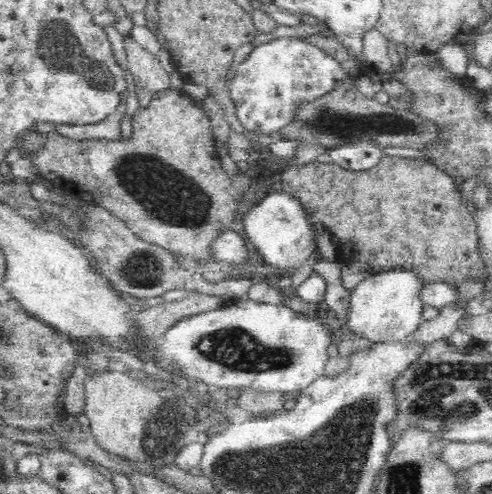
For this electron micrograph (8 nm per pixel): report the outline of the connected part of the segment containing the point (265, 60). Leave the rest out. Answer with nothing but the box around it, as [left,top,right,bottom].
[229,35,350,138]

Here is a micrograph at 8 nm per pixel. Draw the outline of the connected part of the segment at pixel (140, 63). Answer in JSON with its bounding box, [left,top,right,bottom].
[123,36,170,90]

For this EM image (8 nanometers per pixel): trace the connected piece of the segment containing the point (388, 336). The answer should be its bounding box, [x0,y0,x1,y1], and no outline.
[346,268,427,342]

